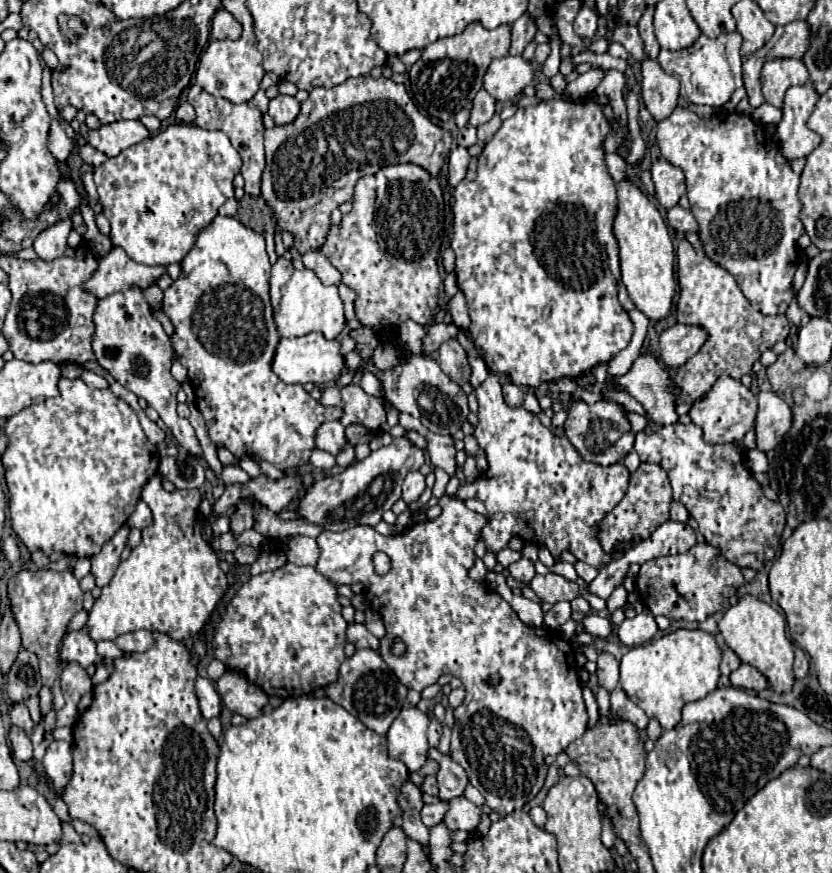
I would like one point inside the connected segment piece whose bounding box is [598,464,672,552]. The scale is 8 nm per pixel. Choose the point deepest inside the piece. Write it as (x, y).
(646, 505)

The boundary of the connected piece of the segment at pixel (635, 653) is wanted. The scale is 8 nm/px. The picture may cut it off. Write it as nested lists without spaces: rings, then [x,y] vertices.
[[[674,630],[670,634],[664,634],[662,638],[656,638],[648,644],[630,648],[622,660],[620,660],[620,686],[628,694],[628,698],[638,704],[648,718],[656,718],[664,730],[674,728],[680,722],[680,710],[688,702],[696,702],[704,696],[708,696],[712,690],[716,690],[718,678],[720,678],[720,660],[722,660],[722,650],[716,644],[714,636],[704,632],[704,630]]]

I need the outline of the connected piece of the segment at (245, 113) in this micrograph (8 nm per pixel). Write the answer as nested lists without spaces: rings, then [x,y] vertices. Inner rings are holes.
[[[196,82],[190,84],[190,90],[188,90],[186,98],[196,110],[196,124],[200,128],[222,130],[230,138],[232,146],[242,156],[242,176],[246,180],[244,192],[250,194],[250,196],[260,196],[260,178],[262,178],[262,170],[264,170],[264,140],[262,140],[264,124],[262,124],[262,112],[254,106],[252,100],[244,102],[244,104],[232,104],[226,98],[208,94]]]

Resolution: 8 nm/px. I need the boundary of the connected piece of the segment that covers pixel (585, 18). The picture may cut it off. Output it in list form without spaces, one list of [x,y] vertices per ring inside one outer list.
[[[582,6],[576,14],[574,20],[574,30],[580,38],[594,38],[596,34],[596,24],[598,24],[598,14],[586,6]]]

